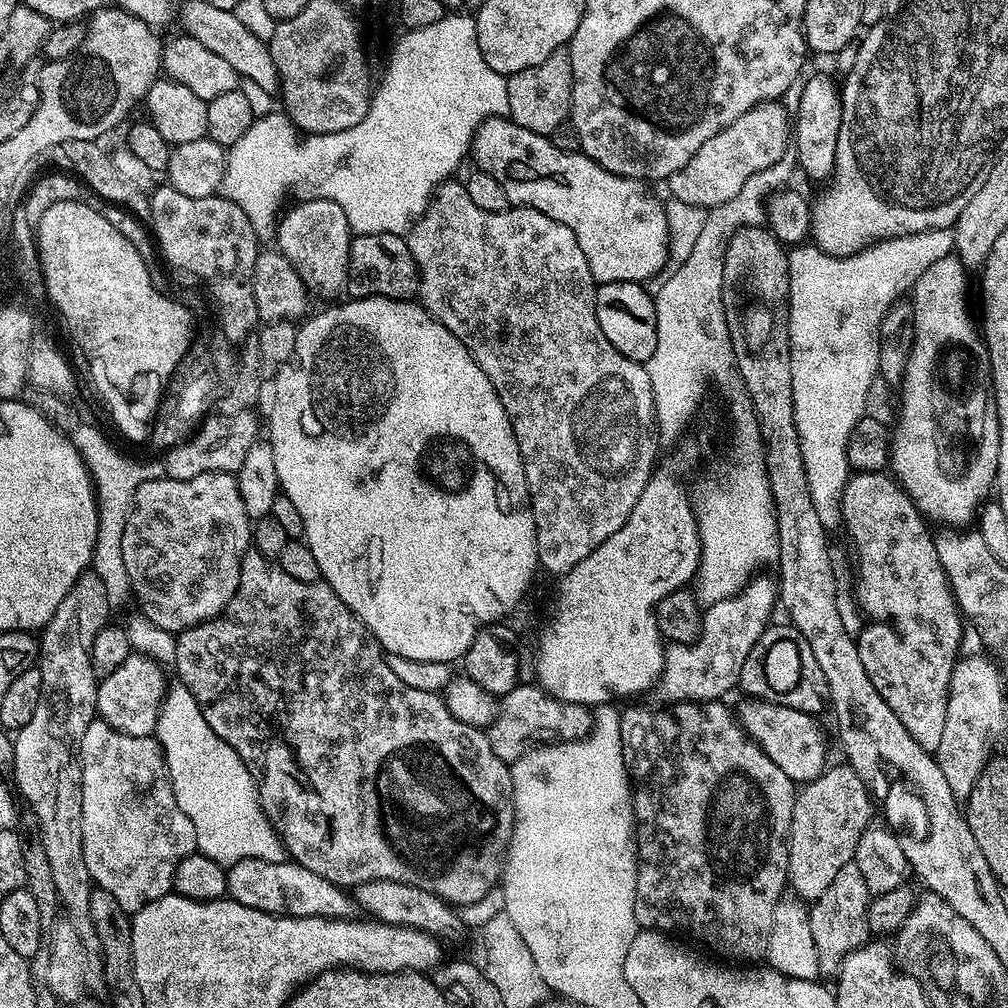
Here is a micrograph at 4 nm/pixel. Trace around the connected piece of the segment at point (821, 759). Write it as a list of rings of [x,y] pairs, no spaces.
[[[759,698],[741,699],[738,719],[745,732],[754,743],[786,774],[793,782],[807,782],[818,778],[824,771],[828,760],[828,744],[824,732],[815,715],[811,712],[794,710],[790,706],[775,704]]]

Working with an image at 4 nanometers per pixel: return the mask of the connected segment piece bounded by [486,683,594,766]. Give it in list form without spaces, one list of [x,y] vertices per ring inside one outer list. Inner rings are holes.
[[[531,683],[517,684],[514,690],[503,696],[498,704],[496,719],[486,731],[494,754],[511,766],[533,742],[582,740],[591,732],[593,725],[593,713],[585,705],[559,700],[557,696],[551,696],[543,688]]]

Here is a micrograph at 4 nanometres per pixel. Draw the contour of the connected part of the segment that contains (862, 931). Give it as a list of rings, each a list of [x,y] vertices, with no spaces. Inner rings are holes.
[[[856,863],[842,866],[834,882],[811,905],[810,930],[814,933],[814,946],[818,949],[818,966],[821,973],[835,974],[840,971],[840,963],[870,939],[867,912],[870,897],[866,890],[866,881],[858,871]]]

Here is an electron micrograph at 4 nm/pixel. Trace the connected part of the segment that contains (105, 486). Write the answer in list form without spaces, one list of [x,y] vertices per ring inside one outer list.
[[[81,422],[70,434],[70,439],[80,457],[84,459],[96,489],[96,509],[100,521],[90,568],[102,582],[109,609],[116,610],[127,600],[133,599],[130,574],[126,574],[126,562],[122,558],[122,530],[126,530],[128,511],[132,509],[132,499],[138,486],[142,486],[142,482],[159,480],[164,476],[164,462],[163,459],[156,458],[149,464],[139,464],[138,461],[123,456],[94,425],[88,422]]]

